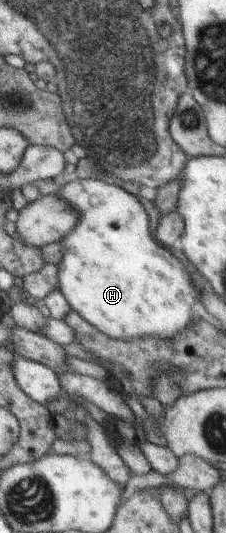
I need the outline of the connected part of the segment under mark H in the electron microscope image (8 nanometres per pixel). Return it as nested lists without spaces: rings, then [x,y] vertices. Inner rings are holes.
[[[72,177],[71,181],[69,181],[69,183],[67,183],[60,191],[55,193],[55,195],[58,198],[61,198],[66,204],[69,204],[70,208],[74,212],[78,213],[77,215],[78,221],[74,225],[74,228],[70,232],[67,232],[66,236],[62,237],[62,239],[59,241],[61,245],[65,248],[65,252],[63,254],[61,261],[57,263],[57,267],[58,267],[57,269],[58,289],[57,290],[59,290],[62,293],[64,299],[70,305],[70,308],[73,312],[77,313],[77,315],[79,315],[81,319],[89,323],[89,325],[93,329],[95,329],[96,333],[100,332],[101,334],[106,335],[109,339],[123,340],[124,342],[139,340],[140,338],[151,338],[153,340],[171,340],[172,338],[175,338],[176,336],[181,335],[186,328],[191,327],[191,325],[193,324],[193,309],[191,309],[191,307],[193,307],[193,305],[195,305],[195,303],[199,301],[197,297],[193,295],[193,291],[199,290],[197,289],[197,283],[196,283],[196,289],[193,289],[193,281],[191,281],[191,278],[193,278],[193,274],[189,275],[189,273],[187,273],[187,269],[185,269],[185,265],[183,265],[183,263],[181,263],[181,261],[179,261],[179,259],[175,255],[172,255],[171,252],[167,250],[167,248],[164,248],[162,244],[159,244],[158,240],[153,239],[153,237],[151,237],[151,231],[149,231],[149,219],[147,219],[147,213],[145,213],[145,209],[141,207],[141,203],[137,201],[137,198],[133,197],[133,194],[129,195],[129,193],[127,193],[127,190],[121,189],[121,187],[115,184],[107,184],[104,181],[91,181],[91,179],[78,180]]]

